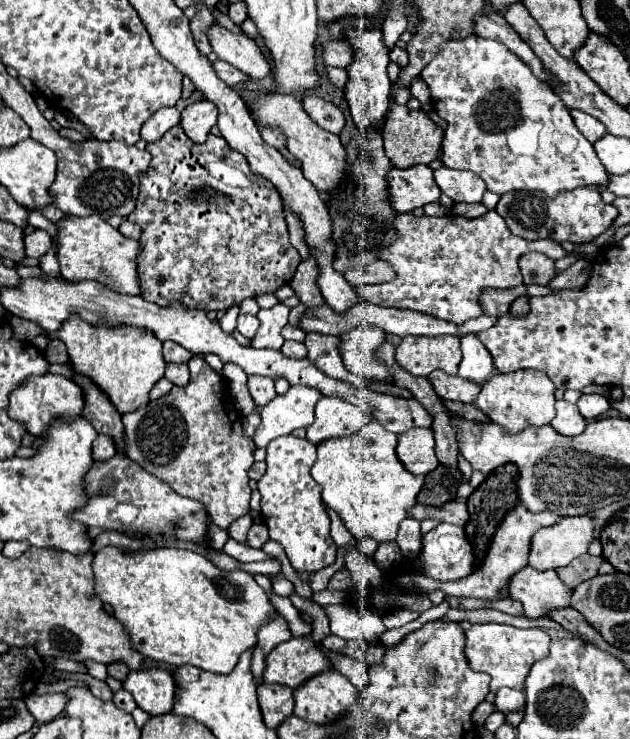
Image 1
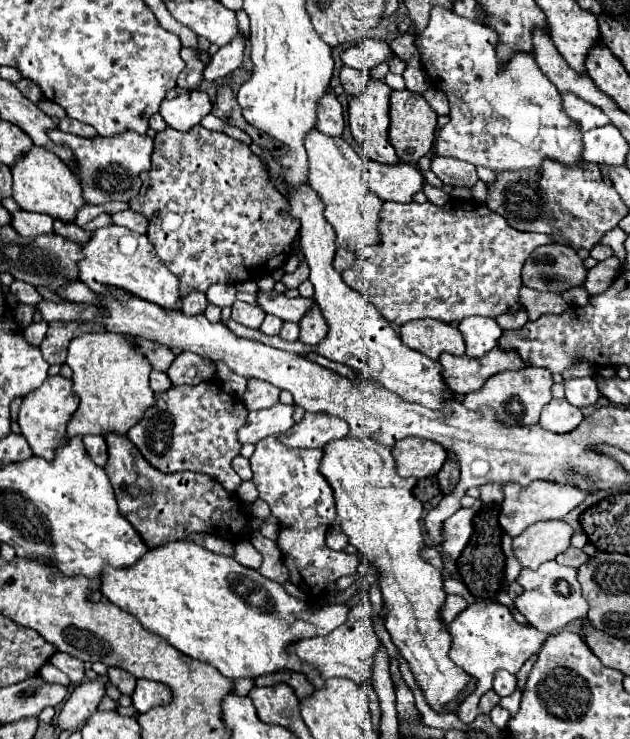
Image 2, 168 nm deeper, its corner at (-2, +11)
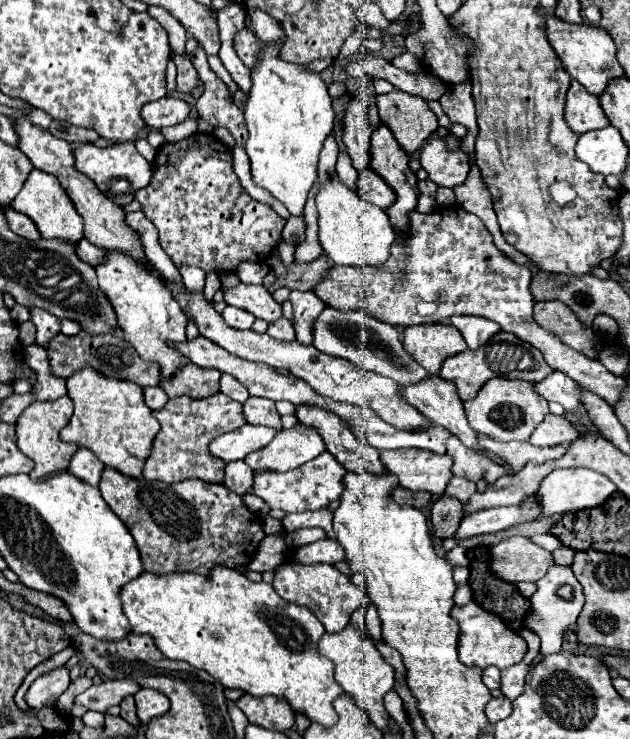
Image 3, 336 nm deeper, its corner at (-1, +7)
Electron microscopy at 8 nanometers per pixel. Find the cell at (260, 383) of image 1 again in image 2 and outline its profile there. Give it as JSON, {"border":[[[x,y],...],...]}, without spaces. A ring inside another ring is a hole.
{"border":[[[250,378],[248,380],[248,388],[242,396],[242,402],[248,410],[260,410],[260,408],[268,408],[272,404],[278,402],[278,394],[280,390],[264,380],[258,378]]]}

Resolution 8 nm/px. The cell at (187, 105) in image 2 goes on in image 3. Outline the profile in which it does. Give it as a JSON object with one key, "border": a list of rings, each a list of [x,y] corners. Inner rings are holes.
{"border":[[[163,96],[159,100],[147,102],[141,108],[141,118],[151,128],[175,126],[175,124],[183,122],[187,116],[189,116],[187,102],[183,102],[179,98],[169,98],[169,96]]]}

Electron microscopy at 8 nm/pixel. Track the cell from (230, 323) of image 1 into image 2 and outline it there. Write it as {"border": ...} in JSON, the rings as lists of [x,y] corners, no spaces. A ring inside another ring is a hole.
{"border":[[[216,284],[216,286],[208,288],[208,292],[206,292],[210,304],[216,304],[220,308],[232,306],[236,302],[236,294],[238,294],[238,290],[234,286],[224,286],[224,284]]]}

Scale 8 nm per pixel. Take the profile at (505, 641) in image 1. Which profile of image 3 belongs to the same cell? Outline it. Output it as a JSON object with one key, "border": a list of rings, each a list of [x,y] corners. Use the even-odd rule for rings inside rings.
{"border":[[[469,602],[465,606],[453,606],[453,618],[459,622],[459,644],[457,644],[457,652],[459,652],[459,660],[465,666],[497,666],[499,670],[505,670],[513,664],[519,664],[523,660],[523,656],[527,654],[527,644],[521,636],[515,636],[515,632],[511,632],[503,620],[499,620],[499,616],[479,608],[479,604]]]}

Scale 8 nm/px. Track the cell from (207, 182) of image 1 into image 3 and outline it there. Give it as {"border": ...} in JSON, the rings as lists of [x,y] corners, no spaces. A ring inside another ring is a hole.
{"border":[[[203,132],[161,146],[153,162],[153,180],[135,198],[155,224],[165,254],[175,264],[199,266],[205,272],[235,272],[243,260],[265,262],[285,226],[285,220],[271,206],[243,192],[231,166],[231,148]]]}

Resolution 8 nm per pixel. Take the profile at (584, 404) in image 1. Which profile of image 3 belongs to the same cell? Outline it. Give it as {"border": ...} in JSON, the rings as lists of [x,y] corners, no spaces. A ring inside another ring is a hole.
{"border":[[[551,372],[545,380],[535,384],[535,392],[547,402],[559,402],[565,410],[579,408],[579,384],[561,372]]]}

